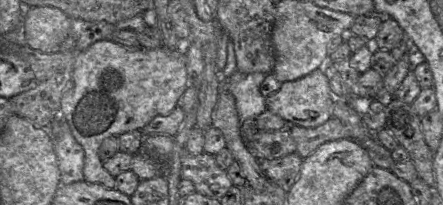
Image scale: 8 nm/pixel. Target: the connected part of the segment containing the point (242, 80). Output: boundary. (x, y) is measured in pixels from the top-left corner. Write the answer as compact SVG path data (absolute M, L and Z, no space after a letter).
M237 70L225 79L222 90L228 90L234 96L241 125L267 110L266 98L260 92L265 78L266 74L261 72L244 74Z

